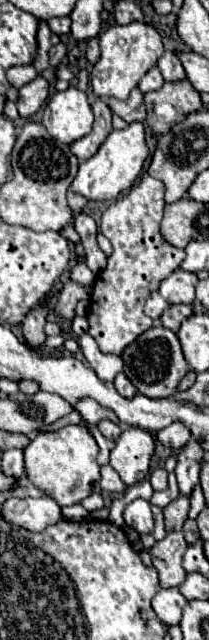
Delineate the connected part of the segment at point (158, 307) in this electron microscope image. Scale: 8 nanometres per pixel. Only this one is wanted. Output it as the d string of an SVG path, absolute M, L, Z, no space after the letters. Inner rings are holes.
M152 292L150 298L148 298L148 302L146 302L146 306L144 306L144 312L146 312L152 320L156 320L156 318L160 318L160 314L162 314L168 306L170 306L170 304L160 296L160 292Z

